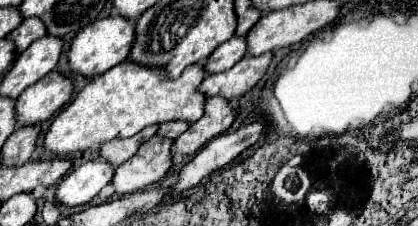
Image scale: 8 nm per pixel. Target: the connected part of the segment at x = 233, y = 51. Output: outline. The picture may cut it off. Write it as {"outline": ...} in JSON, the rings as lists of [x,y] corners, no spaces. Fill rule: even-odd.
{"outline":[[[230,38],[228,42],[220,44],[204,62],[204,72],[210,74],[218,74],[224,70],[230,70],[238,60],[242,60],[242,56],[246,54],[246,40],[244,38]]]}

